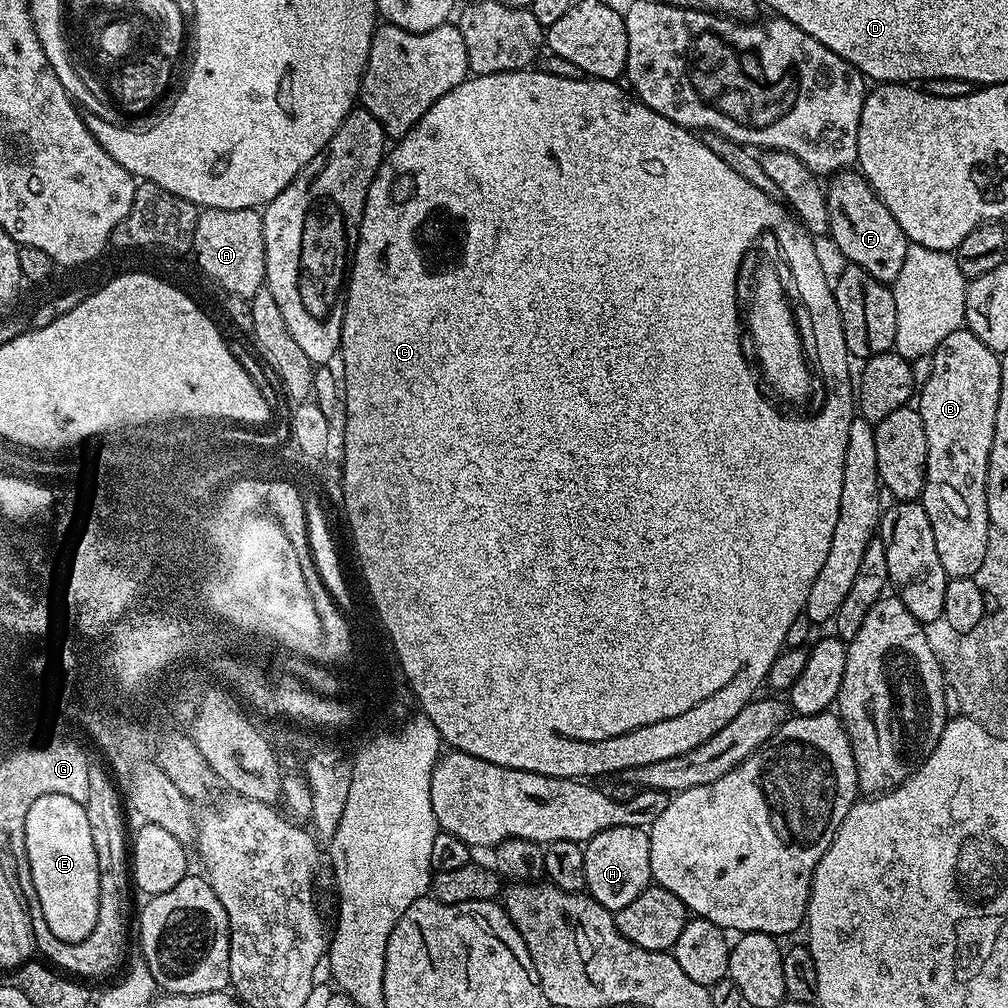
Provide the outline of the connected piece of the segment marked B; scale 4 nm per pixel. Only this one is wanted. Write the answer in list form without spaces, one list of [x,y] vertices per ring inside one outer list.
[[[967,327],[954,330],[932,353],[933,366],[930,378],[919,389],[920,404],[918,411],[922,426],[928,439],[928,461],[924,479],[922,503],[926,518],[934,530],[934,547],[938,549],[938,558],[942,561],[942,570],[950,578],[958,576],[975,577],[982,566],[986,554],[990,551],[988,544],[988,463],[994,438],[994,418],[998,414],[998,394],[1000,393],[1000,356],[992,352]]]

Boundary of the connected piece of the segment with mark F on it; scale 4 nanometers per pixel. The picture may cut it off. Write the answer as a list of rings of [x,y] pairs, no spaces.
[[[856,170],[837,172],[827,181],[828,209],[830,222],[828,236],[836,243],[836,248],[849,264],[856,264],[866,274],[884,284],[891,285],[902,271],[902,262],[906,258],[906,250],[910,243],[904,235],[902,226],[894,222],[894,214],[886,210],[886,206],[876,196],[875,190]]]

